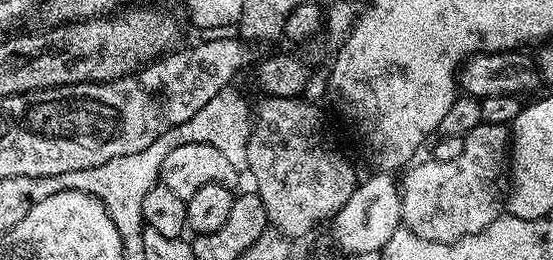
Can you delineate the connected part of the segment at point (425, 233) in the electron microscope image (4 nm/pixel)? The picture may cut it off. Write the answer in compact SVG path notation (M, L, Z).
M480 122L463 138L465 144L459 157L454 157L451 161L429 157L426 158L426 163L414 162L400 176L400 222L404 230L418 235L428 243L453 243L468 235L478 235L480 231L487 229L487 225L491 225L491 221L503 214L501 178L504 175L506 178L507 175L507 152L511 147L510 128Z

